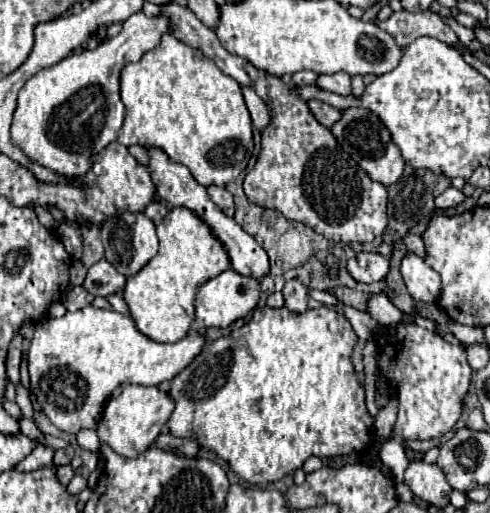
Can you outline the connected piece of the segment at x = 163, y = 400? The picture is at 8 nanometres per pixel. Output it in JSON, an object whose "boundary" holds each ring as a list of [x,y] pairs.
{"boundary":[[[130,384],[130,386],[124,386],[118,398],[112,398],[106,404],[96,432],[100,442],[108,444],[114,452],[118,452],[124,458],[134,458],[146,452],[146,448],[154,444],[160,430],[168,424],[172,412],[174,412],[174,400],[170,398],[168,392],[160,390],[158,386],[146,388],[146,386]]]}

